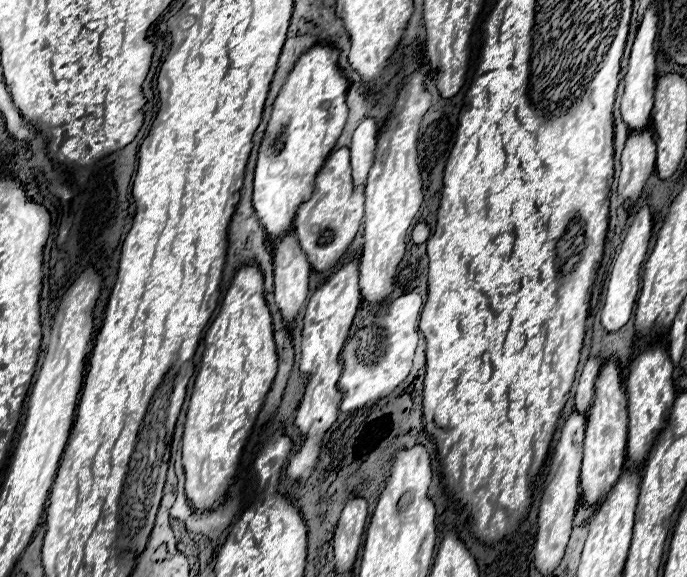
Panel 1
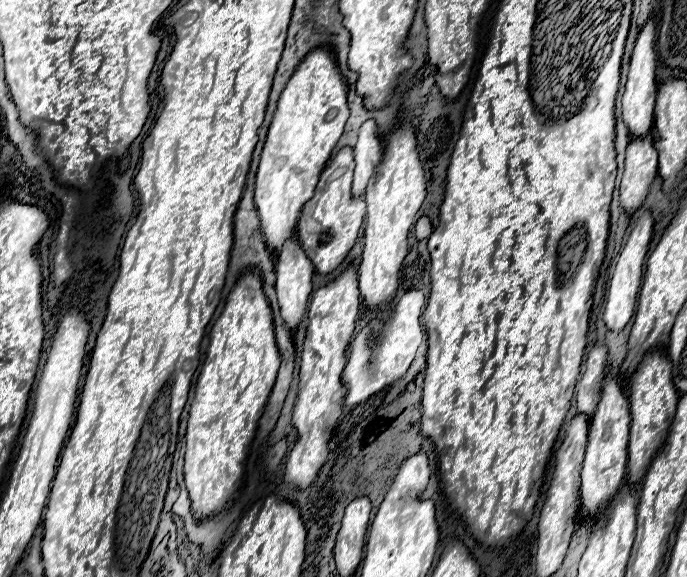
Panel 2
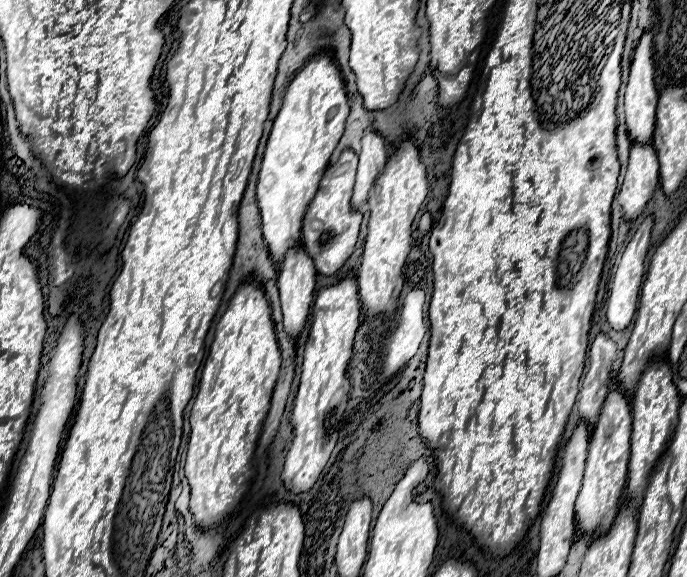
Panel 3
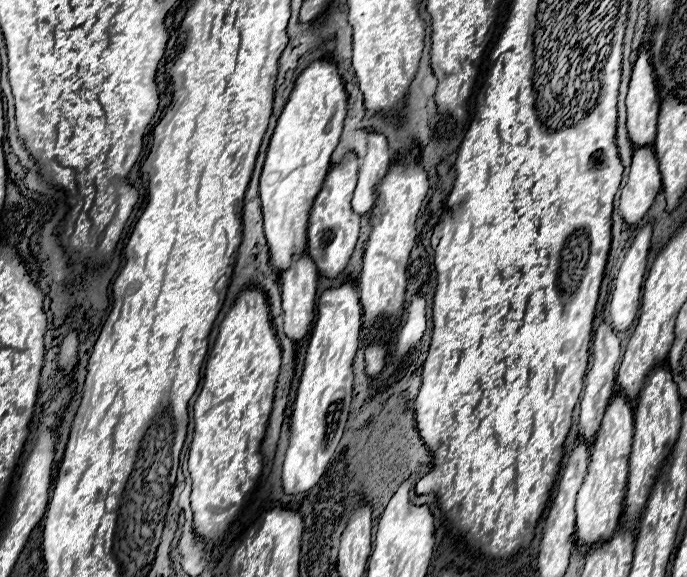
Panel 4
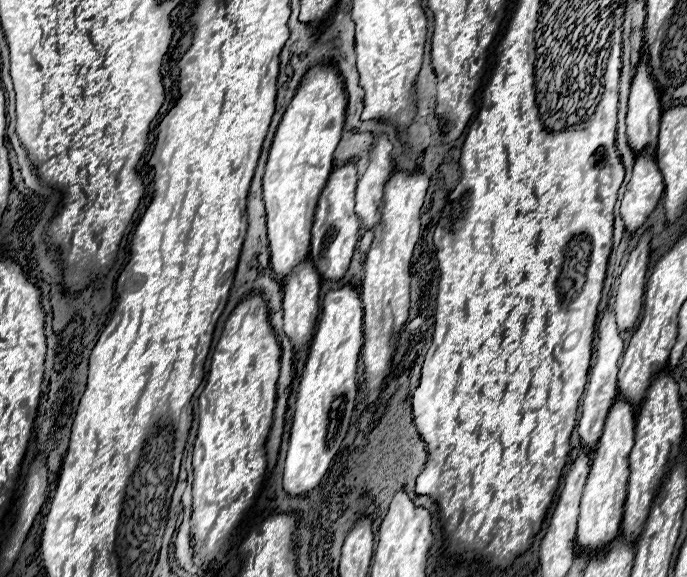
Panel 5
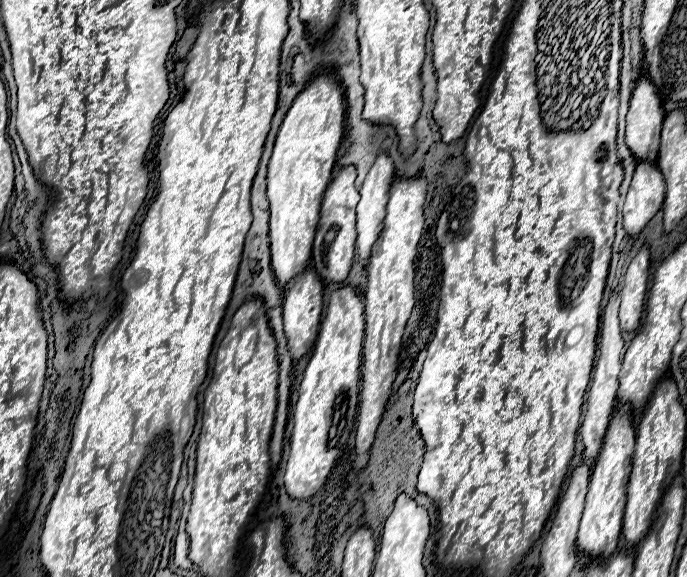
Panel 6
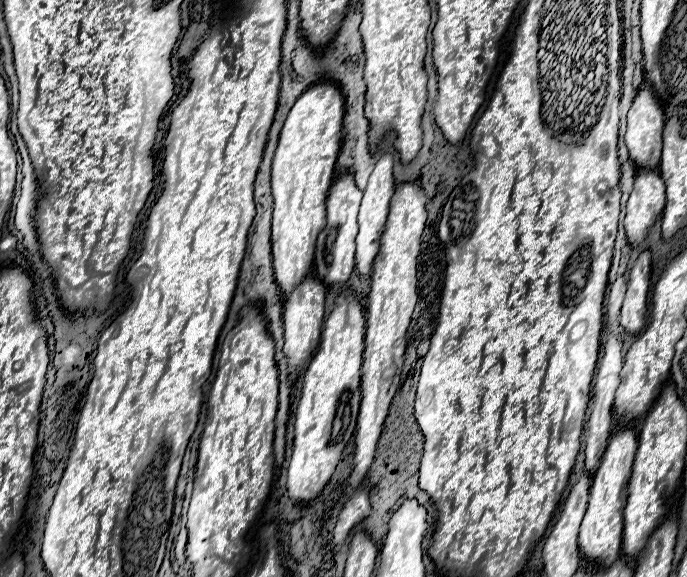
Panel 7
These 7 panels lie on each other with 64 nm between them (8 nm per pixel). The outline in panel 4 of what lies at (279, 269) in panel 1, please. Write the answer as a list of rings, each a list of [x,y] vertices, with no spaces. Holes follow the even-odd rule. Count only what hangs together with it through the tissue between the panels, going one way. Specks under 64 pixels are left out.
[[[296,256],[294,262],[282,272],[282,310],[284,310],[284,332],[292,340],[302,340],[314,320],[316,282],[318,270],[308,256]]]

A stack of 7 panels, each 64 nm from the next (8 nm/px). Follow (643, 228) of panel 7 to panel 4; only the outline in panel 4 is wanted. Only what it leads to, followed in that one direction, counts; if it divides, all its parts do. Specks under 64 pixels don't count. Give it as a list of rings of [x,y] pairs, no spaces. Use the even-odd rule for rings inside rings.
[[[648,146],[636,148],[632,154],[628,182],[620,194],[622,218],[630,226],[636,226],[652,206],[660,188],[662,188],[662,180],[660,180],[658,160],[654,156],[654,150]]]

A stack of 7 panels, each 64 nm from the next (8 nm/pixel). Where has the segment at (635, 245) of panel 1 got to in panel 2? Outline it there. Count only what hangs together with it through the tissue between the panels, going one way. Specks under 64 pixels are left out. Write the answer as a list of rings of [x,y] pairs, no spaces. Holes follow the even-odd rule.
[[[646,210],[638,218],[638,222],[636,222],[626,246],[622,248],[622,252],[618,256],[616,270],[614,270],[614,274],[610,278],[610,286],[608,286],[608,294],[606,294],[606,306],[604,306],[604,316],[602,316],[606,326],[608,326],[608,330],[612,330],[612,332],[620,332],[630,322],[630,318],[634,316],[636,294],[640,290],[640,280],[642,280],[642,264],[644,264],[644,258],[646,258],[646,252],[648,252],[650,236],[652,236],[652,224],[654,224],[654,220],[652,220],[650,212]]]

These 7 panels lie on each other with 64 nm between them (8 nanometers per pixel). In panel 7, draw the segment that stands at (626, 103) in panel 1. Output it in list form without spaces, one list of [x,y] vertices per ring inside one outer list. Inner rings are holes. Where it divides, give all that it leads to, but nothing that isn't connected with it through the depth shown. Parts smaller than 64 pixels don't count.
[[[642,86],[628,112],[628,130],[624,136],[630,158],[638,168],[658,168],[662,150],[662,128],[662,106],[658,104],[654,90],[650,86]]]

